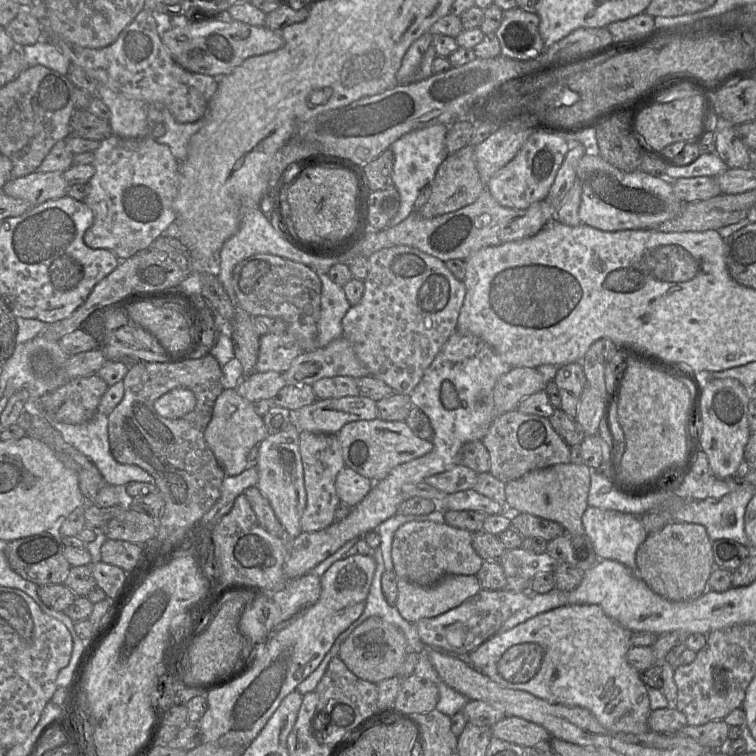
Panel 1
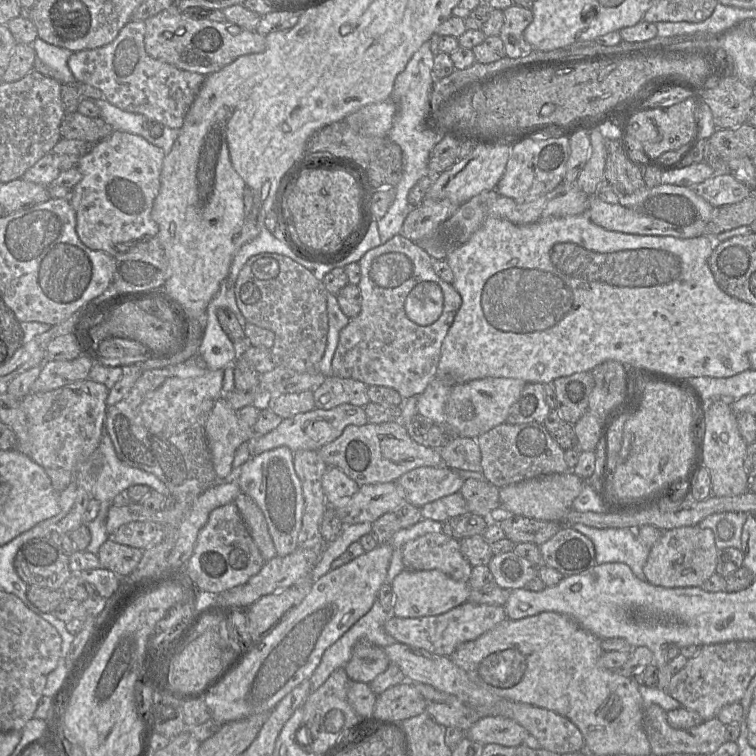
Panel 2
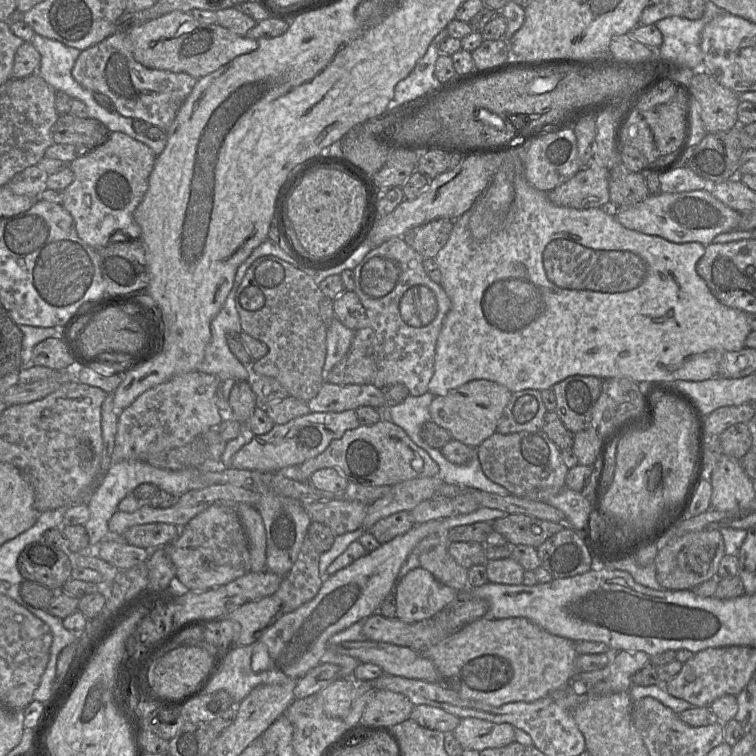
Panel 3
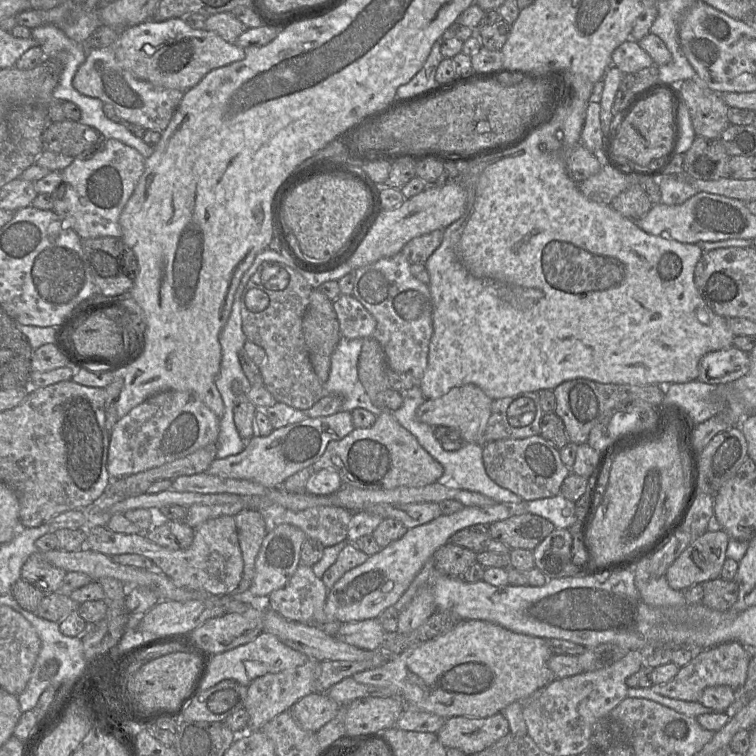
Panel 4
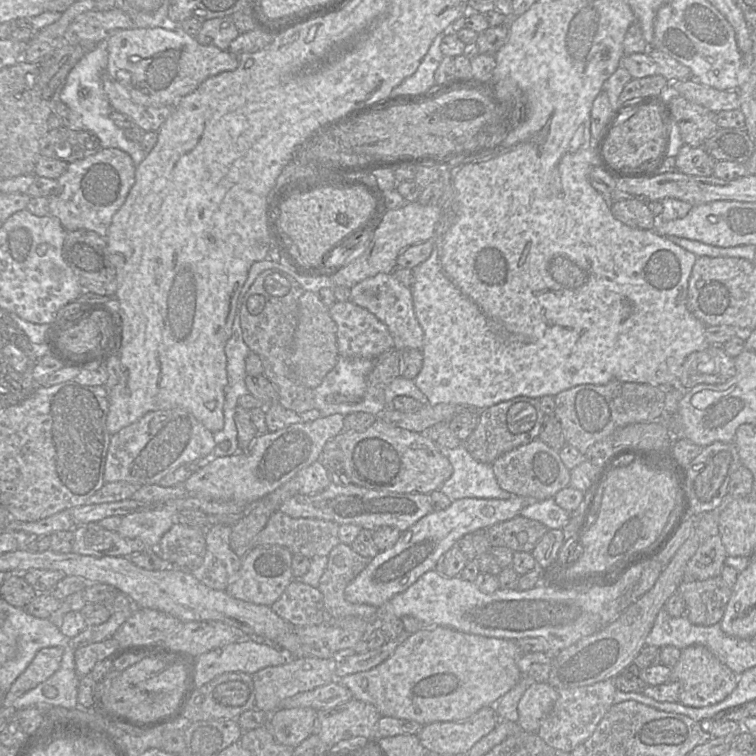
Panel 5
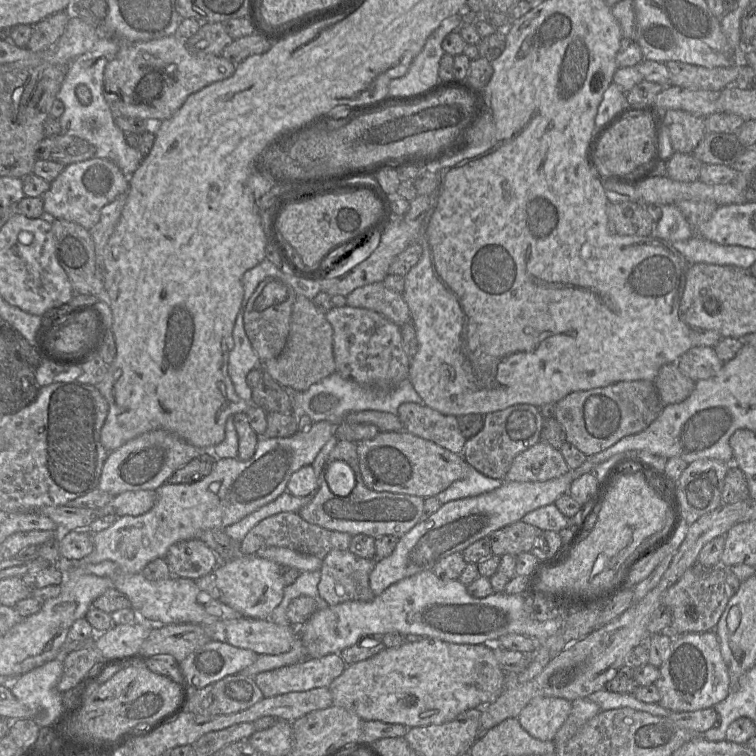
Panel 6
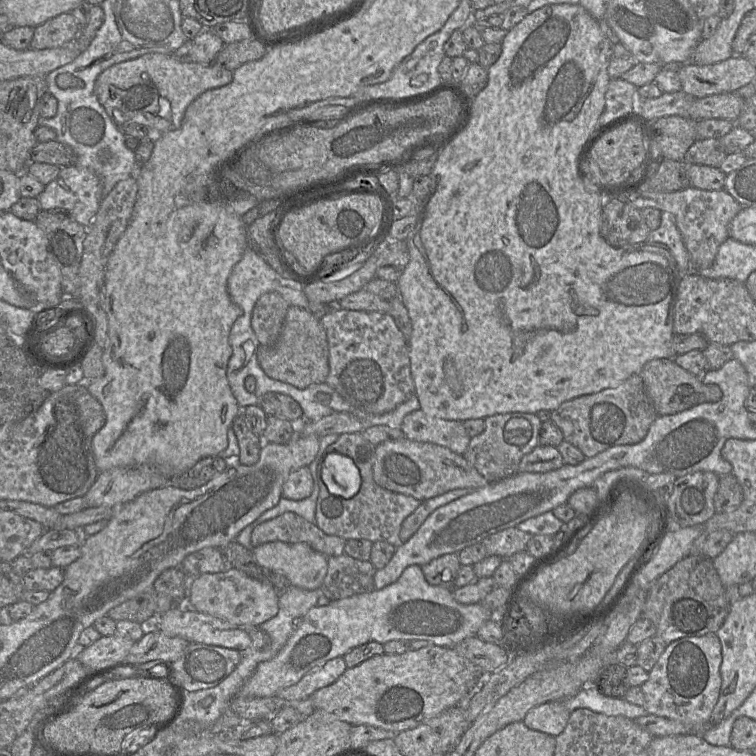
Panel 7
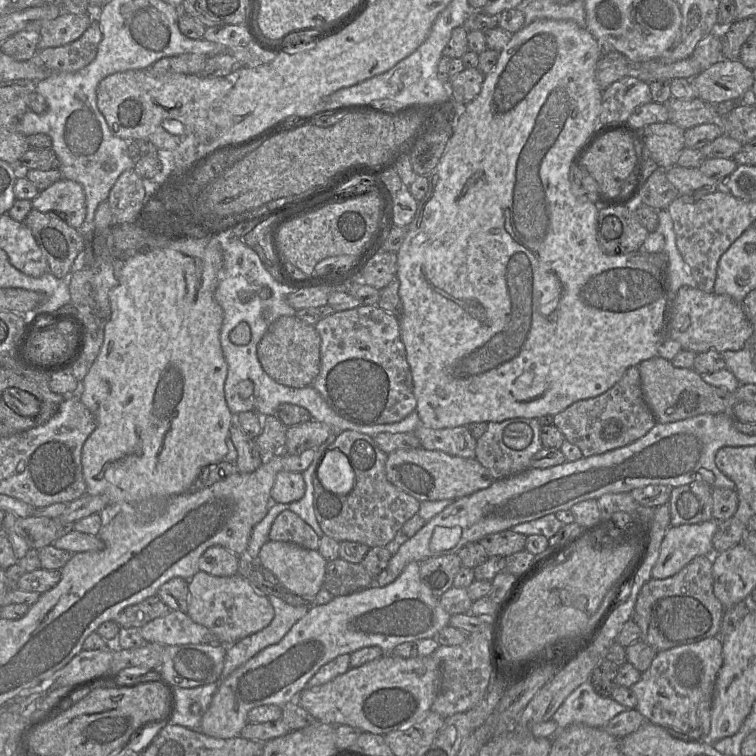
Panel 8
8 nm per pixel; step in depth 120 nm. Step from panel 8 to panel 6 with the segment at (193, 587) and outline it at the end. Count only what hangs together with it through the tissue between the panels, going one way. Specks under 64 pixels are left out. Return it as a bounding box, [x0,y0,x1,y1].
[195,554,286,619]

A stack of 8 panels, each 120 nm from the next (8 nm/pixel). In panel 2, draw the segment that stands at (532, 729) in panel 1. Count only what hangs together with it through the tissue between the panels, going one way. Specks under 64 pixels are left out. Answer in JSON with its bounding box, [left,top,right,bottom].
[466,716,529,747]

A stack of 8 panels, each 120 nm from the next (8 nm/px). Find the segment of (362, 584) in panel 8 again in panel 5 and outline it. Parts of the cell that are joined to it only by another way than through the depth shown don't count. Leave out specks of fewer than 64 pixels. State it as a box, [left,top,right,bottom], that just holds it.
[318,542,377,620]

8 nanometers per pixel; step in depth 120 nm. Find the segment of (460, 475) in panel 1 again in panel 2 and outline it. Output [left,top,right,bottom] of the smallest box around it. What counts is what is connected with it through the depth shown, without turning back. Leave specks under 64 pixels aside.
[396,465,465,508]

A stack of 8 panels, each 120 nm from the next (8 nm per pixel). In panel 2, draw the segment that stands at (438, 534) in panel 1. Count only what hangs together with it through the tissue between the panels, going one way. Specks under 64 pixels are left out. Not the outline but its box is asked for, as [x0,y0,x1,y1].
[402,532,472,582]

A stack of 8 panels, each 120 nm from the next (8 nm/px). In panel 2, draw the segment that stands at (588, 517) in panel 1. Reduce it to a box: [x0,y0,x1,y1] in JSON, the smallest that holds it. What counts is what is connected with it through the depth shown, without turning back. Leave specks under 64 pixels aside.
[571,524,650,581]

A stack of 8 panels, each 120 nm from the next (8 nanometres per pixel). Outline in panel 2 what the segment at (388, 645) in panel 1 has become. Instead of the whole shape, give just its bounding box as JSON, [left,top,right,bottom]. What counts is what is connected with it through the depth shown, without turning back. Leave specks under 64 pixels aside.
[344,640,390,683]

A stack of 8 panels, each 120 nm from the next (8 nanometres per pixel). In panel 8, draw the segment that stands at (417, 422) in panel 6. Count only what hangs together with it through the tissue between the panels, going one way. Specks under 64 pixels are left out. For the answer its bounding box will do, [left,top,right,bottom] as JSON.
[413,425,477,458]

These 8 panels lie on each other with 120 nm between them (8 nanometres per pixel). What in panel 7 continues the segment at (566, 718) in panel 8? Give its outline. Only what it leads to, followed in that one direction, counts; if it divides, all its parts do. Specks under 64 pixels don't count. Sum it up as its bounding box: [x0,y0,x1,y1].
[561,683,649,720]

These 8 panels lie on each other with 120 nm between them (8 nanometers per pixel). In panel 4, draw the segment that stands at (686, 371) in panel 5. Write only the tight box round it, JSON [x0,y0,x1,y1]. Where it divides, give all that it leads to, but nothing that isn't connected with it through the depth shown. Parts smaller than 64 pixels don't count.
[697,346,749,385]

